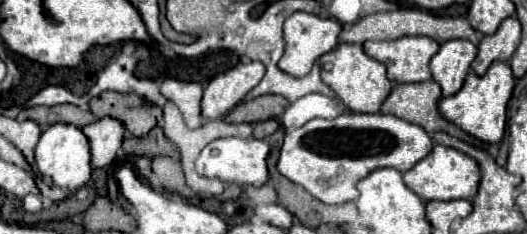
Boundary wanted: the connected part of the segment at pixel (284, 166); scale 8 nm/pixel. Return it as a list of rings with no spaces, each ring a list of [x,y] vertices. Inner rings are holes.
[[[342,113],[332,121],[312,119],[298,129],[288,129],[276,167],[286,179],[302,185],[318,201],[338,205],[358,197],[356,183],[368,173],[384,167],[406,173],[424,159],[432,147],[432,139],[422,127],[394,115]]]

